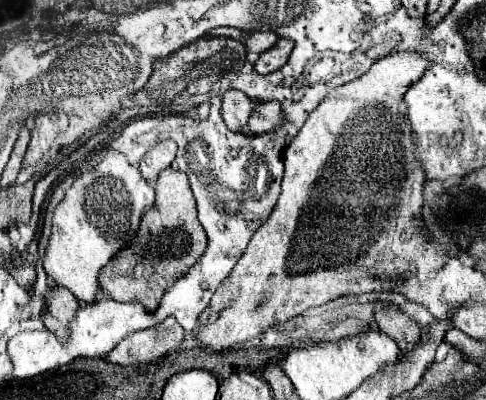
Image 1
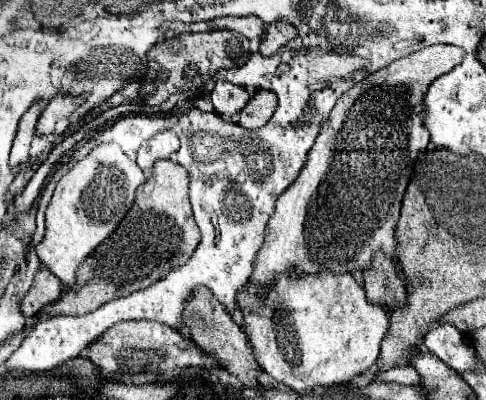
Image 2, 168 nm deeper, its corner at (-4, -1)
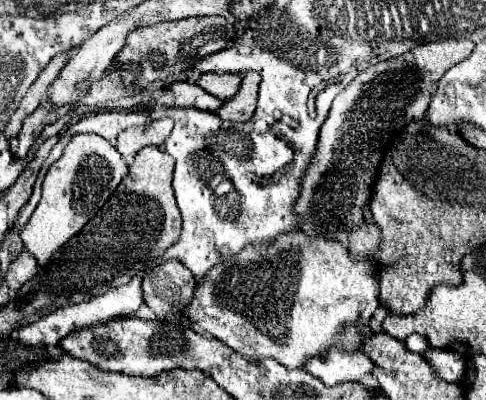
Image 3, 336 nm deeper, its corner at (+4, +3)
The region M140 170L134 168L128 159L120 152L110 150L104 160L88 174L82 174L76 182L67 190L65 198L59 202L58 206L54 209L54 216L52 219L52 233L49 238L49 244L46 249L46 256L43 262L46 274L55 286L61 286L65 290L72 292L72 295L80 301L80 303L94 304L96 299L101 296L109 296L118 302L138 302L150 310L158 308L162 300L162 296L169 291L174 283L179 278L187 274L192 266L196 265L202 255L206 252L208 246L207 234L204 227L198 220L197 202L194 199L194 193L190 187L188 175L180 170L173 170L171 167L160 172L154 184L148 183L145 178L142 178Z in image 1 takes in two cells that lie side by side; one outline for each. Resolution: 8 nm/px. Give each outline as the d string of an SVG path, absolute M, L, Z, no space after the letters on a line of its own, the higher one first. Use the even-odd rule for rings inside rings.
M110 150L92 172L82 174L76 182L73 182L65 198L54 209L52 233L43 266L52 283L72 292L80 303L94 304L96 299L104 296L99 281L102 268L108 267L108 264L119 256L120 251L136 239L146 211L153 208L156 202L154 184L148 183L142 177L140 170L134 168L124 155Z
M166 168L160 172L154 187L156 202L146 211L139 235L108 267L102 268L99 277L104 296L118 302L138 302L150 310L158 308L166 291L202 259L208 246L188 175Z

